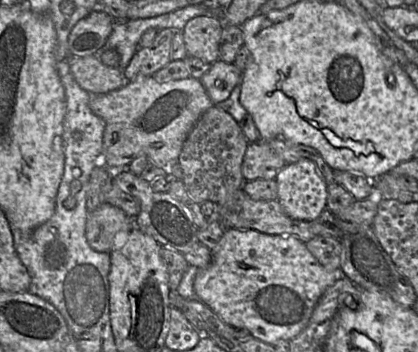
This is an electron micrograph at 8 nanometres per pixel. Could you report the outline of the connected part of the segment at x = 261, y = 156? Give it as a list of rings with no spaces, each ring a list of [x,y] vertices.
[[[264,141],[249,143],[242,163],[245,181],[275,179],[286,162]]]

